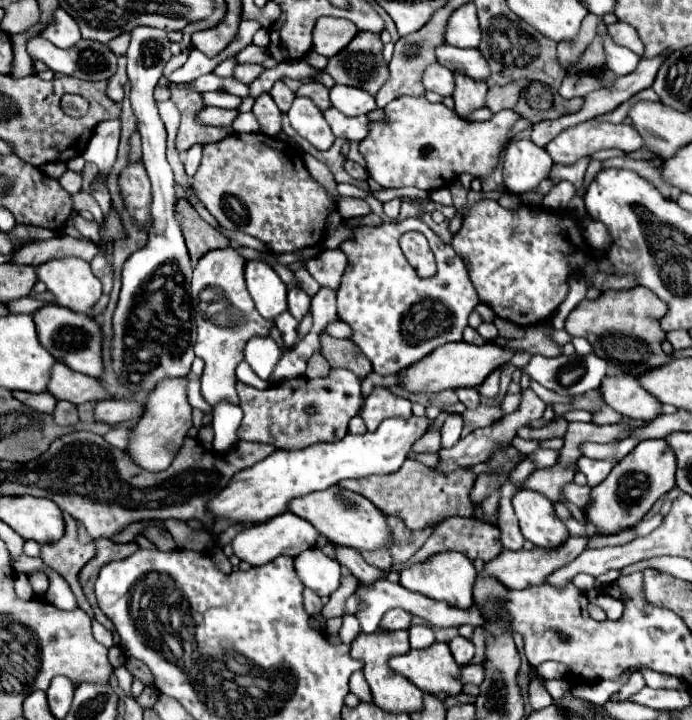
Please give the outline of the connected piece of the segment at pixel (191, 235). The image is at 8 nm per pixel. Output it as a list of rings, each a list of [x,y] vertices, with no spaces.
[[[179,201],[179,209],[185,215],[181,229],[183,229],[183,237],[185,237],[193,265],[201,259],[203,253],[213,251],[213,249],[223,249],[229,245],[229,239],[225,239],[207,221],[203,221],[199,213],[187,201]]]

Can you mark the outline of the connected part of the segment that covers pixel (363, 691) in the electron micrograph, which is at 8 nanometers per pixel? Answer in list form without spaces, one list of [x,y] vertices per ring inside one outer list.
[[[355,671],[351,675],[351,693],[355,693],[361,701],[371,701],[371,691],[361,671]]]

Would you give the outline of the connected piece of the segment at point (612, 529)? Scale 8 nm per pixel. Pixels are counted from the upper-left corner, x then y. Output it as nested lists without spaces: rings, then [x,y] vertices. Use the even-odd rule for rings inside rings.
[[[663,439],[641,441],[625,459],[621,459],[605,481],[591,487],[591,499],[585,507],[587,523],[601,535],[615,535],[635,527],[655,501],[675,487],[675,455]]]

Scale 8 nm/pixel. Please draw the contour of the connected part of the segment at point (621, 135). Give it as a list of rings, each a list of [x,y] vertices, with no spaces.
[[[595,119],[585,121],[581,125],[575,125],[563,133],[559,133],[551,143],[545,145],[553,163],[557,163],[557,165],[571,165],[571,163],[579,161],[581,157],[593,155],[601,149],[621,149],[625,153],[631,153],[641,147],[643,147],[643,139],[639,137],[639,133],[631,125],[625,125],[625,123],[613,125],[613,123],[605,123],[605,121],[595,121]]]

